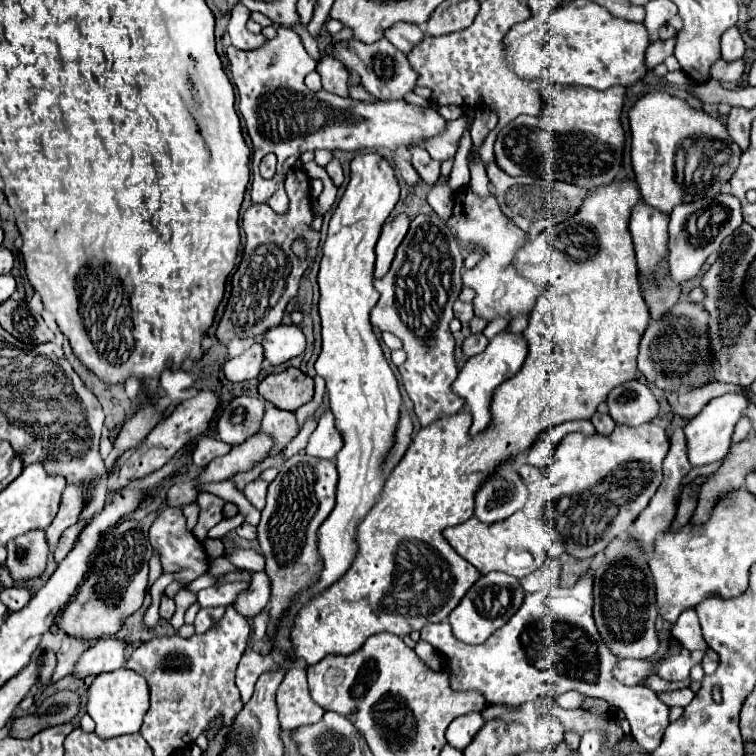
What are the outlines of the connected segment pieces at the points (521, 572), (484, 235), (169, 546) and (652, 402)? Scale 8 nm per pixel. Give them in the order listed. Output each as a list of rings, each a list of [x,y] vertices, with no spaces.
[[[514,512],[510,518],[494,524],[484,524],[478,518],[470,518],[458,526],[444,530],[444,538],[462,558],[466,558],[472,566],[476,566],[480,574],[498,570],[522,578],[540,568],[548,558],[544,546],[538,546],[526,532],[526,516],[522,512]]]
[[[470,190],[458,192],[456,200],[454,200],[452,216],[446,224],[456,232],[460,244],[474,242],[474,244],[482,244],[486,250],[486,258],[482,258],[474,268],[464,270],[464,274],[462,274],[464,286],[468,286],[476,292],[476,298],[472,302],[474,314],[484,318],[486,322],[492,322],[494,318],[512,320],[518,314],[528,314],[536,304],[538,290],[530,280],[518,276],[514,266],[512,266],[514,252],[520,246],[524,246],[524,242],[528,240],[528,234],[524,230],[520,230],[516,224],[512,224],[500,212],[496,198],[494,196],[478,198]]]
[[[166,508],[152,524],[150,528],[150,544],[154,546],[154,550],[160,552],[160,560],[162,560],[162,570],[164,572],[176,572],[178,578],[182,582],[192,582],[198,576],[202,576],[208,570],[206,564],[206,554],[202,544],[194,538],[192,532],[186,530],[186,518],[180,512],[180,508]]]
[[[640,380],[616,386],[606,400],[612,420],[626,426],[640,426],[658,414],[658,402],[650,388]]]

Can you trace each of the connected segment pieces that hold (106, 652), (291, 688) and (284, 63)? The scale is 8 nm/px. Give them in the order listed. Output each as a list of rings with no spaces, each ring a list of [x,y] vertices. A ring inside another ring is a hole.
[[[100,638],[92,644],[76,662],[76,676],[96,676],[100,672],[112,672],[124,666],[126,650],[130,646],[128,638]],[[124,658],[124,660],[122,660]]]
[[[294,662],[294,668],[290,668],[288,676],[282,680],[276,692],[276,704],[282,730],[294,730],[306,724],[320,722],[326,712],[310,698],[304,662]]]
[[[278,28],[276,38],[266,40],[260,50],[240,50],[228,46],[226,56],[230,62],[232,82],[240,98],[238,108],[252,138],[252,202],[268,202],[268,198],[284,182],[286,172],[306,150],[386,148],[386,152],[393,152],[386,158],[392,159],[397,155],[410,162],[410,146],[424,146],[428,138],[444,132],[446,120],[432,104],[424,108],[408,104],[404,100],[374,100],[368,104],[324,90],[310,92],[304,86],[304,76],[309,71],[314,71],[318,62],[309,56],[302,38],[290,28]],[[336,114],[344,116],[336,118]],[[268,152],[274,152],[278,156],[278,170],[270,180],[262,178],[258,172],[258,164]]]

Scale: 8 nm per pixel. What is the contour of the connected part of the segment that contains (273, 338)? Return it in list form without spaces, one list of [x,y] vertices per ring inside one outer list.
[[[280,324],[264,334],[262,346],[264,346],[264,358],[270,364],[278,366],[302,354],[306,348],[306,338],[296,324]]]

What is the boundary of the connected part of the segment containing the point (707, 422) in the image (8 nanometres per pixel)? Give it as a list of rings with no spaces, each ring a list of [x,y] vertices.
[[[728,392],[724,396],[718,396],[714,400],[710,400],[704,410],[692,418],[686,428],[686,442],[688,442],[688,460],[692,466],[704,466],[704,464],[714,464],[726,458],[728,450],[730,450],[730,440],[736,428],[736,422],[742,418],[744,410],[748,408],[750,398],[746,394],[736,394],[736,392]]]

